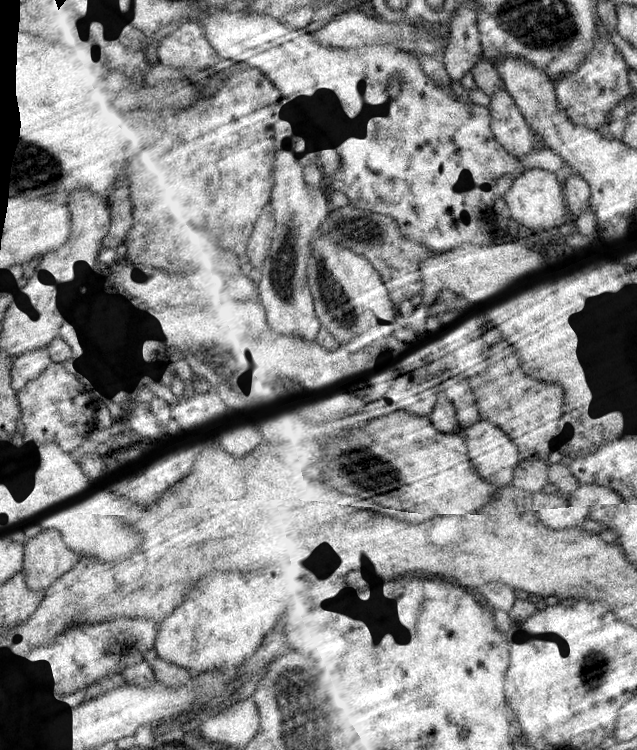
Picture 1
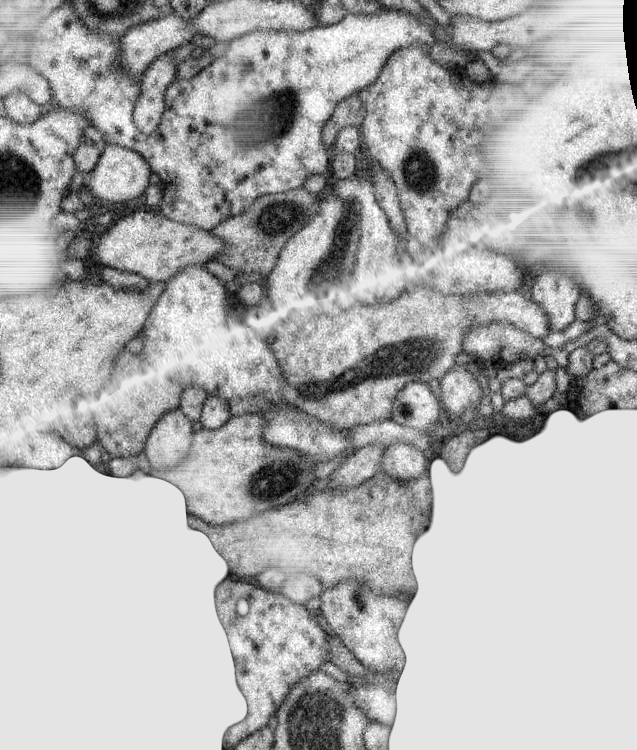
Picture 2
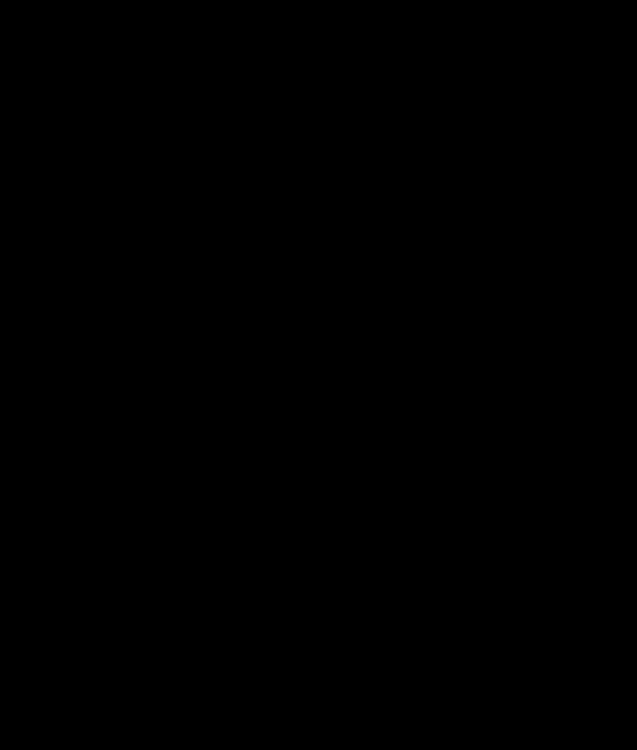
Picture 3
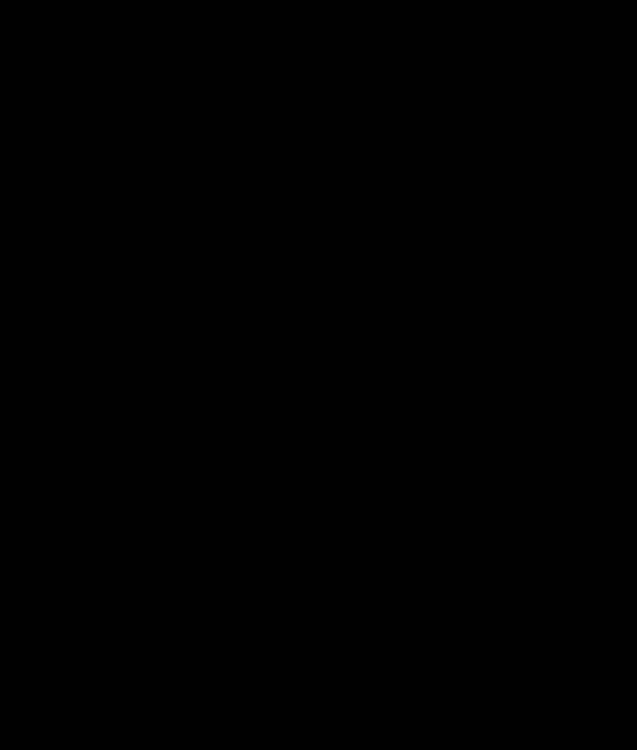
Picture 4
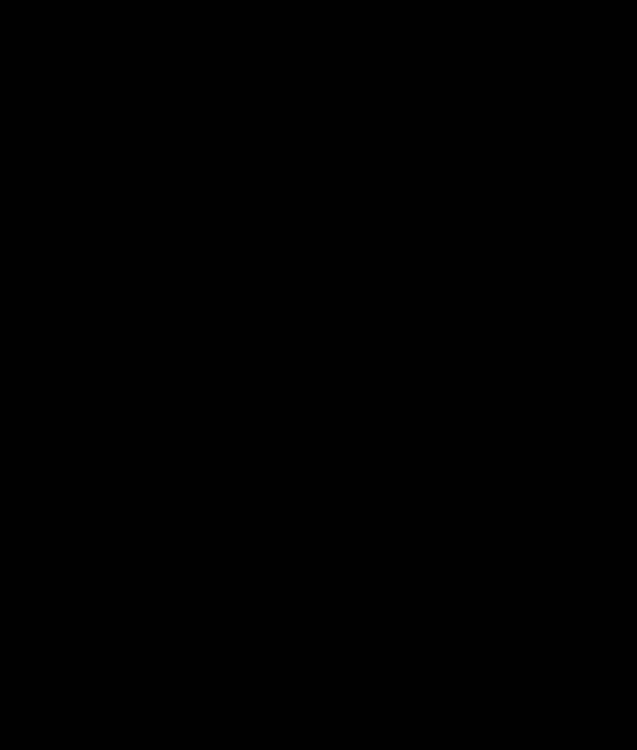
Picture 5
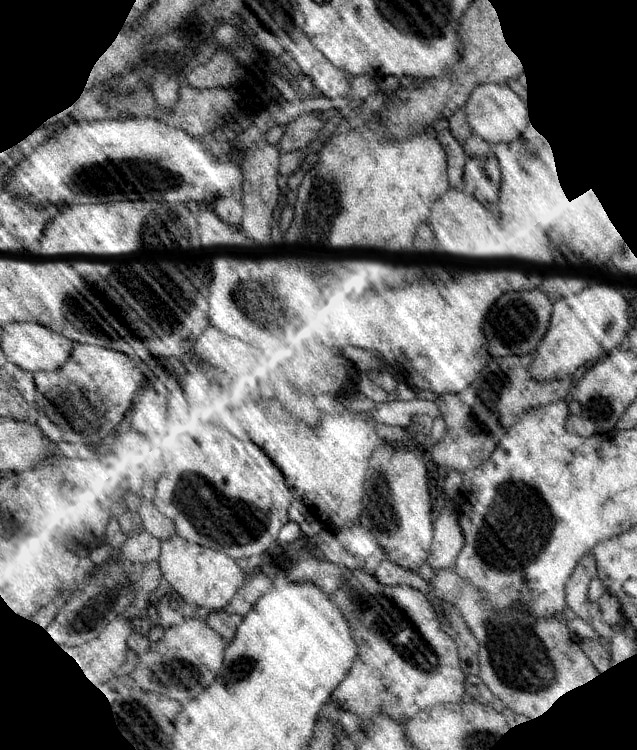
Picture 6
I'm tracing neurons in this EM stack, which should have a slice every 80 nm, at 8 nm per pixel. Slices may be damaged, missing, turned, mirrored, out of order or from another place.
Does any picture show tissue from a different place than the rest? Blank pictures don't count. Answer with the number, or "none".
none

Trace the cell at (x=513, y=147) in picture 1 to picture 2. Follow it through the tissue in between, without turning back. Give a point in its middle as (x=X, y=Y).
(x=161, y=74)

